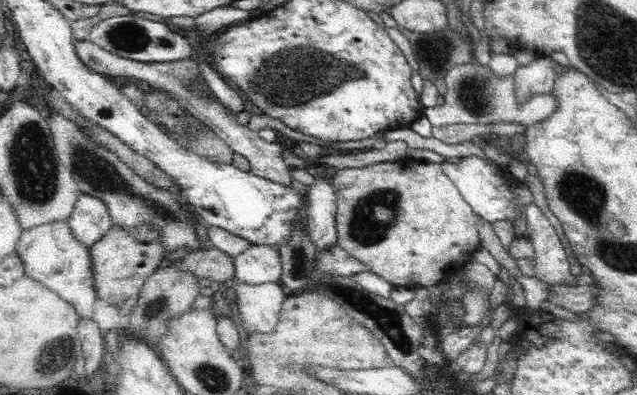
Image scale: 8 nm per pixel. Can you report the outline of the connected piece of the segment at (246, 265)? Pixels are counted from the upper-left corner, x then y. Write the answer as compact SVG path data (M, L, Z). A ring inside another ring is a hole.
M250 243L235 260L236 276L248 282L280 281L282 277L282 262L277 246Z

